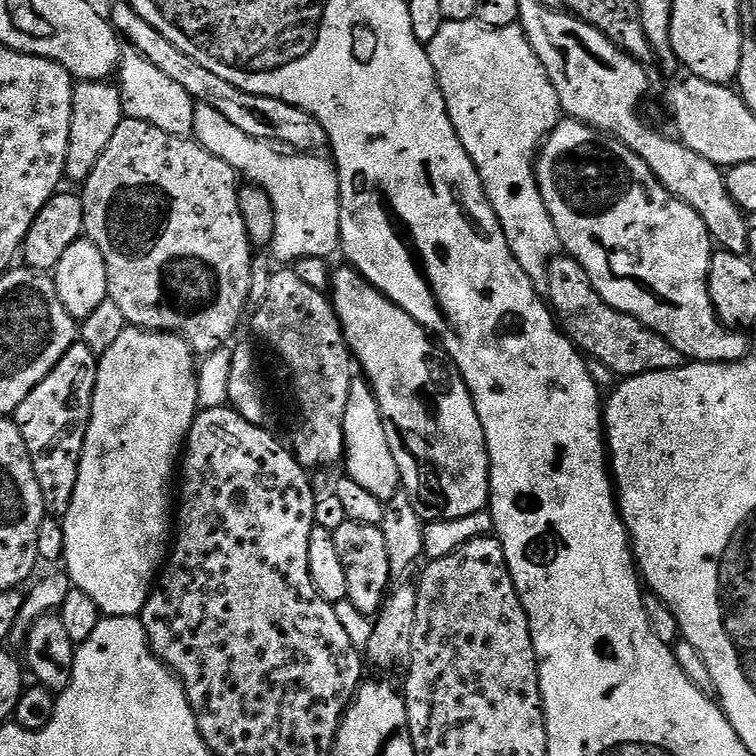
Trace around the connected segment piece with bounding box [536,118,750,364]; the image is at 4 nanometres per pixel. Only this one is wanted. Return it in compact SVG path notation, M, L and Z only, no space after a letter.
M564 118L538 149L536 181L538 182L538 190L542 194L542 202L546 202L546 210L550 210L552 221L560 235L563 251L567 255L573 256L582 266L582 270L586 270L594 290L606 304L609 304L614 310L626 313L628 316L635 316L638 322L642 322L650 330L654 330L662 338L666 338L666 342L670 342L670 346L674 346L674 350L678 350L689 361L702 364L733 364L734 361L742 359L749 352L750 344L744 337L747 335L740 330L725 328L720 323L719 318L716 317L716 311L710 302L708 271L712 261L714 241L712 235L706 230L706 222L702 222L702 218L698 218L698 214L693 208L686 206L686 202L682 202L677 196L670 194L670 190L666 190L666 186L654 176L650 166L634 150L627 148L621 140L608 135L607 132L583 124L581 120Z

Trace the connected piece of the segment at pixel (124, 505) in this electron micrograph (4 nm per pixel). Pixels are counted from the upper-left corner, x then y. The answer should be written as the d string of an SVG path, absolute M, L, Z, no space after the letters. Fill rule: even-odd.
M130 326L114 341L114 346L99 357L78 486L74 486L70 510L66 510L62 517L66 534L62 564L68 567L68 579L82 590L82 594L94 598L105 617L139 617L169 555L170 529L174 524L174 488L168 483L175 472L177 475L182 449L198 415L197 371L198 360L191 346L175 332L150 332L146 328Z

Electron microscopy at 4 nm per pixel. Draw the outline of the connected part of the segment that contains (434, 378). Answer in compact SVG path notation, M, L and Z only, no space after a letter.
M351 266L337 267L332 274L332 286L330 289L330 299L336 317L340 319L340 325L344 331L344 337L357 365L364 367L363 375L368 383L371 384L372 392L376 396L377 404L380 407L381 417L384 419L387 441L390 444L390 451L394 454L394 459L398 464L398 473L401 475L402 491L410 498L410 502L414 502L414 510L418 510L418 514L425 522L434 520L449 520L450 518L466 518L466 514L478 514L485 511L489 507L488 503L488 447L486 446L486 438L482 430L482 422L476 413L476 403L472 401L468 387L464 384L464 379L460 377L460 372L456 369L455 364L448 359L447 355L438 351L437 345L430 339L429 333L414 318L410 318L410 314L406 314L406 310L402 310L396 304L391 302L382 295L379 290L369 284L355 268Z

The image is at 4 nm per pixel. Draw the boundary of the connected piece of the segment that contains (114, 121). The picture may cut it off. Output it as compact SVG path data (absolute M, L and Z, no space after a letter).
M81 80L72 89L72 117L70 118L70 146L66 154L64 175L70 181L83 182L98 166L98 158L110 146L114 130L125 119L122 94L115 83L108 80Z

